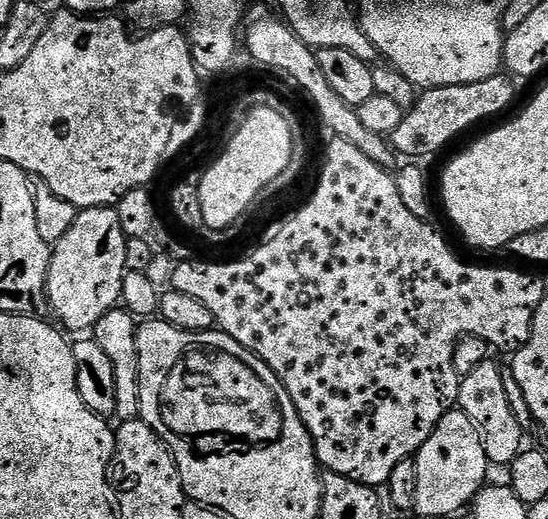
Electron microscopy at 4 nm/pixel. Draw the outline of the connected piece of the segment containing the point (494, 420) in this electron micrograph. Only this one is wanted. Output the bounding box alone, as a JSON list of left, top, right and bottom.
[457,359,525,467]

